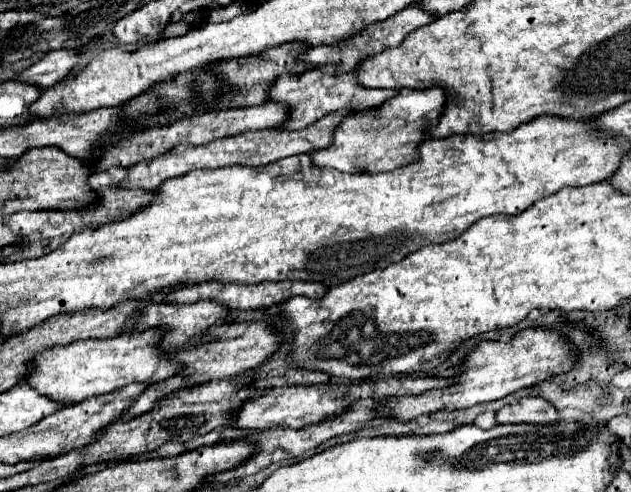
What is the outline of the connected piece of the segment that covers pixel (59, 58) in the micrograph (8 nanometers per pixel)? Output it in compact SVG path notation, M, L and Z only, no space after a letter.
M76 49L50 51L38 63L24 69L16 79L38 85L42 89L48 89L48 87L60 83L78 65L78 53L80 51L76 51Z

